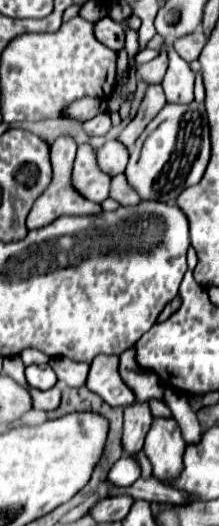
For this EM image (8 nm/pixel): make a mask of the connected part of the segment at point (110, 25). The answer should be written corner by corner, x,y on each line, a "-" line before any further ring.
108,16
94,24
94,34
96,34
96,40
100,40
104,46
108,46
116,52
120,48
124,48
124,28
122,28
122,24
110,20

